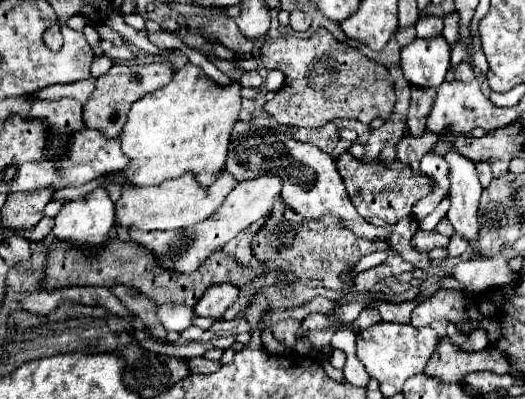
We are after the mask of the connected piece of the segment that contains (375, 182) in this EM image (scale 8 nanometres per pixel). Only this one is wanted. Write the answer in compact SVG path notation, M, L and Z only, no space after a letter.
M350 152L340 154L336 158L338 174L342 176L348 196L358 210L358 214L374 224L374 226L386 226L396 224L400 218L412 216L412 206L430 194L432 190L432 176L424 176L420 172L414 172L408 164L402 164L400 160L394 162L360 162Z

